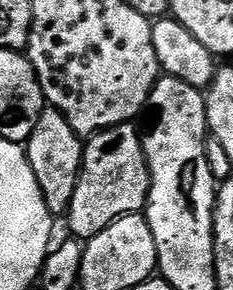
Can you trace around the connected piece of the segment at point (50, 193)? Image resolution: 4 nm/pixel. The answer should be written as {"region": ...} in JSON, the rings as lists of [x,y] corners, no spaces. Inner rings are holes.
{"region":[[[51,106],[45,107],[38,118],[38,126],[34,126],[34,134],[30,134],[26,145],[28,161],[34,170],[34,178],[38,178],[38,186],[42,190],[42,198],[53,217],[60,218],[67,213],[68,204],[76,189],[80,177],[80,167],[84,157],[82,137],[72,129],[70,122]]]}

